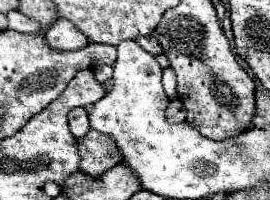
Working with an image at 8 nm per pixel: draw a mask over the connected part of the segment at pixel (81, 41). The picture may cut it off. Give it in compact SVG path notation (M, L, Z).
M57 20L51 24L47 40L57 50L79 50L87 44L87 36L65 20Z

